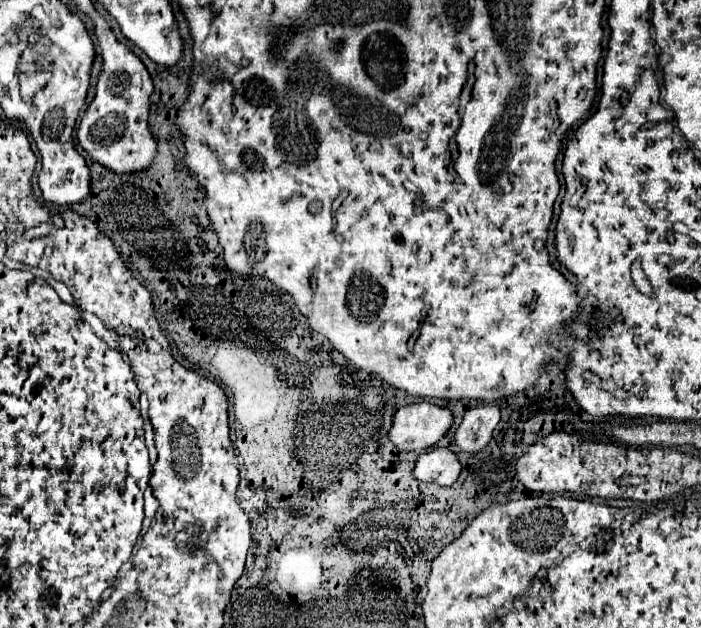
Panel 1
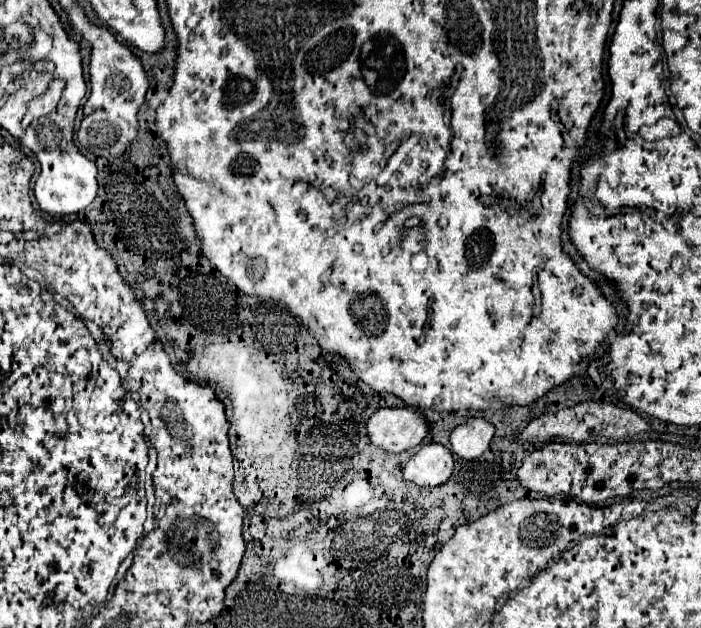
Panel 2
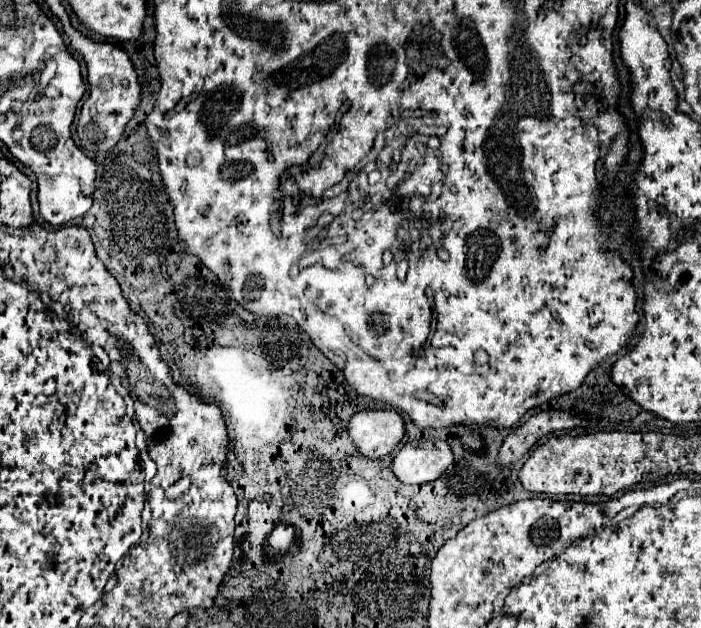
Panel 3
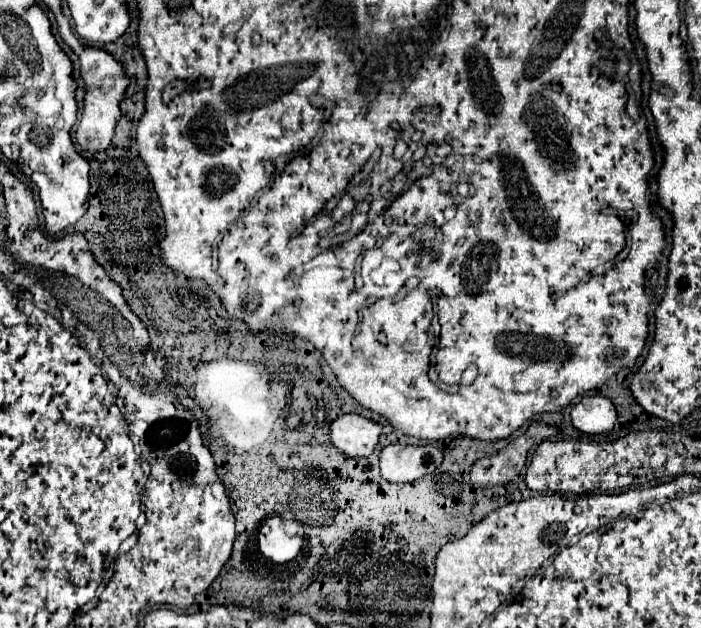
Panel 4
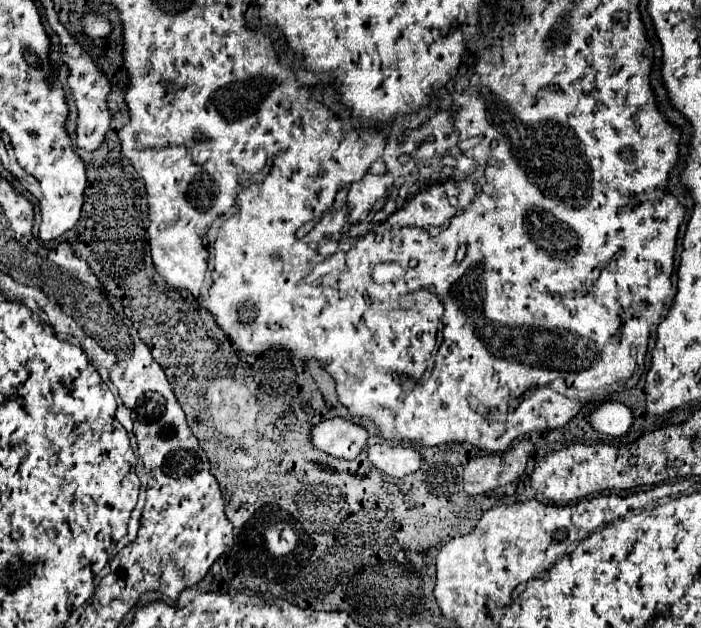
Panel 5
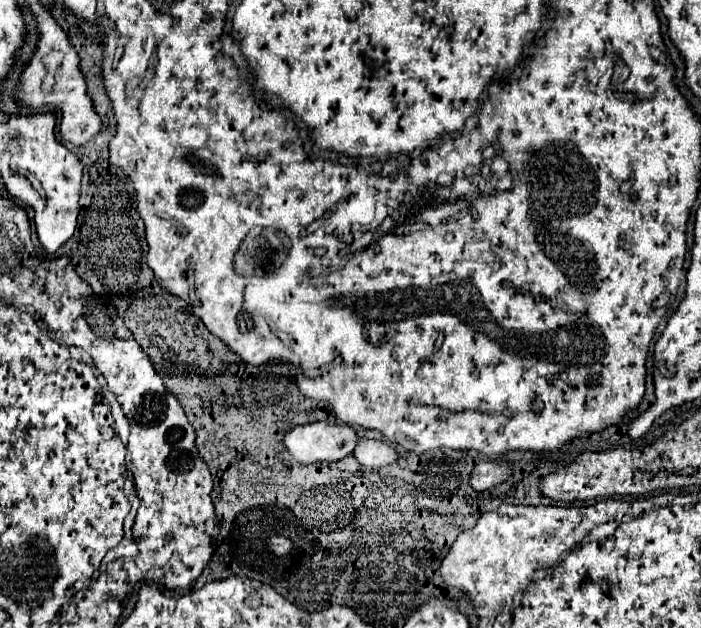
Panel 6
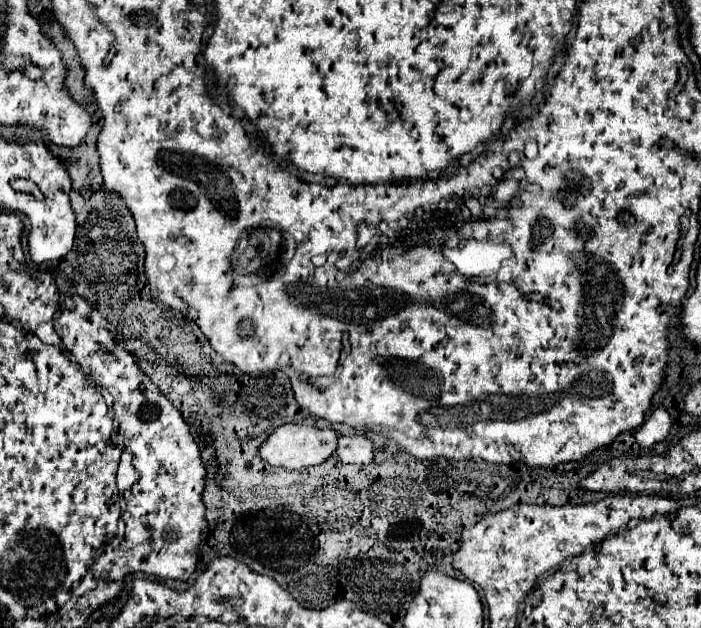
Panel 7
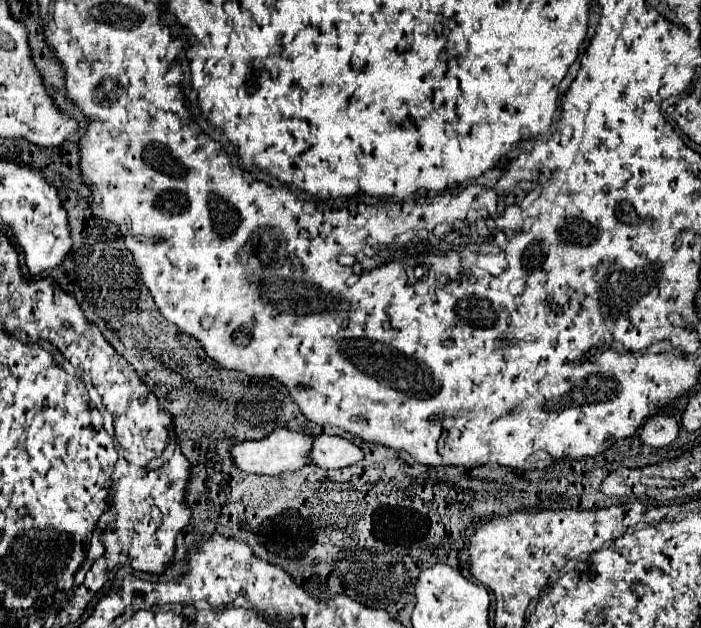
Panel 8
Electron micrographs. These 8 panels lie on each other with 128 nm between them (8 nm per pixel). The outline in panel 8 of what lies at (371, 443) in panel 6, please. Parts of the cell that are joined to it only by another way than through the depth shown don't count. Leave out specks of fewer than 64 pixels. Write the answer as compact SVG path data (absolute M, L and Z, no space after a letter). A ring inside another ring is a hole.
M322 434L314 438L314 448L310 452L310 458L312 464L324 470L334 470L360 462L364 458L364 450L346 438Z

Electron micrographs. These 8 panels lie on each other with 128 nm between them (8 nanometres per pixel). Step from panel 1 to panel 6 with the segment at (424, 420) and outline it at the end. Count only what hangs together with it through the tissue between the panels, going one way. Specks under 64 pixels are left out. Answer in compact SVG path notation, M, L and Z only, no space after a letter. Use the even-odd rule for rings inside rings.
M312 422L296 426L284 436L288 452L304 464L336 462L352 454L358 444L358 434L352 426Z

